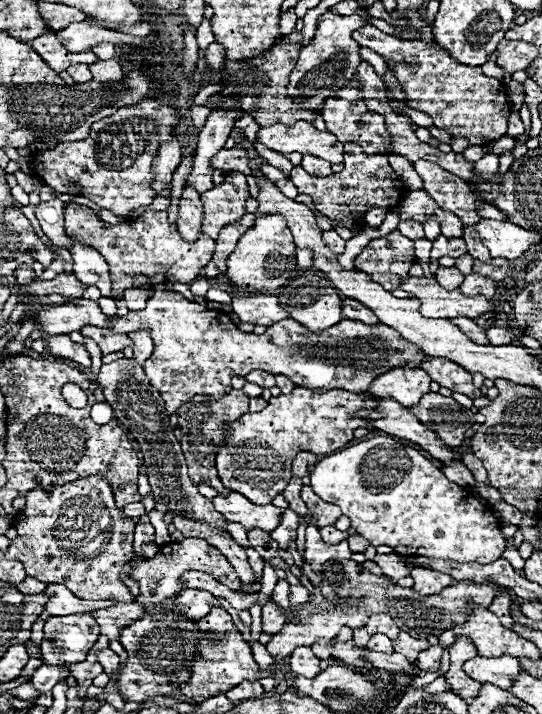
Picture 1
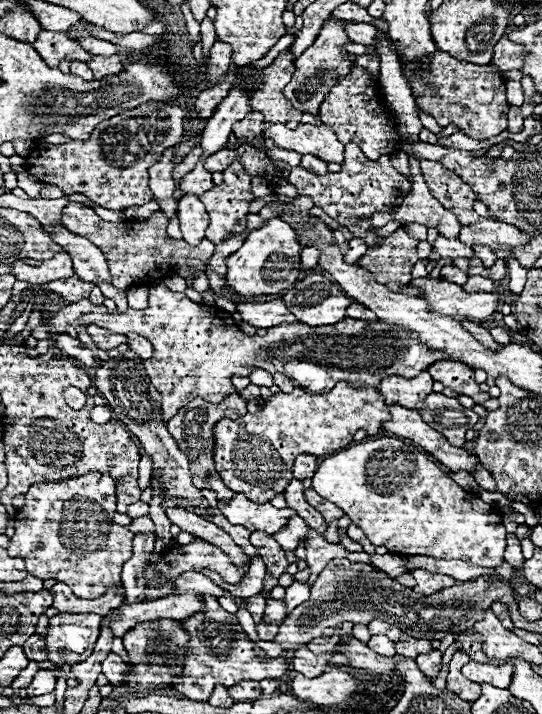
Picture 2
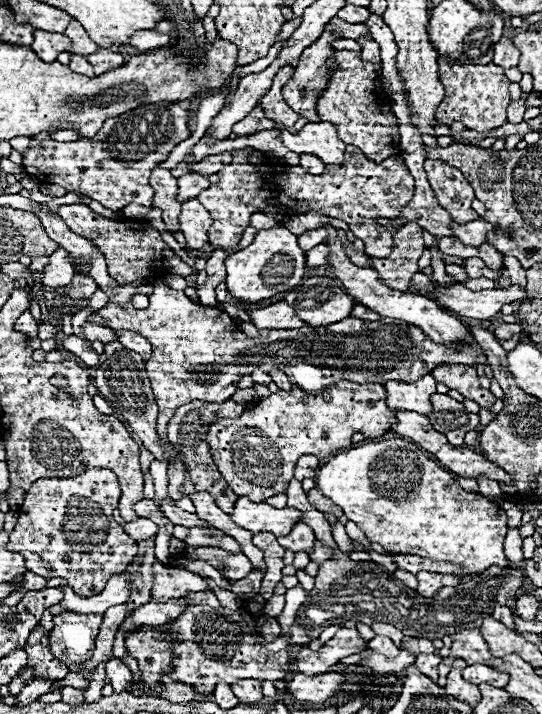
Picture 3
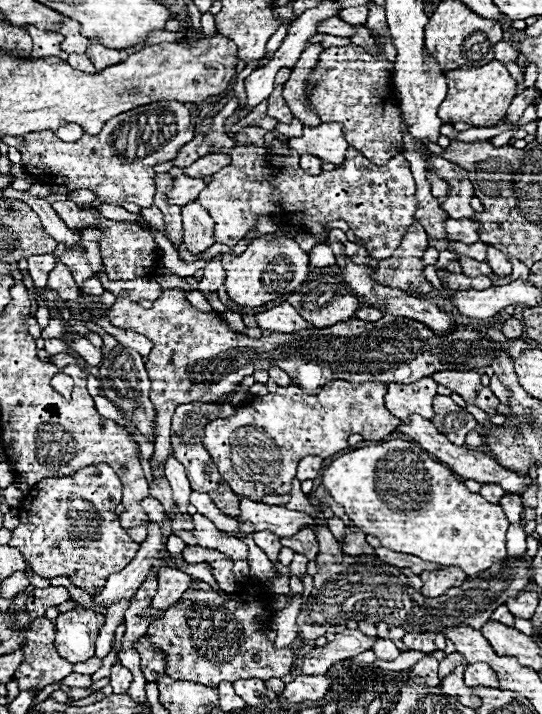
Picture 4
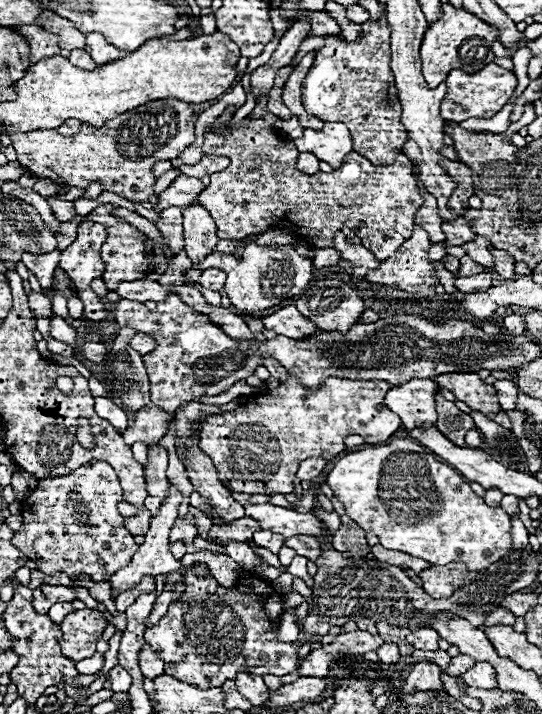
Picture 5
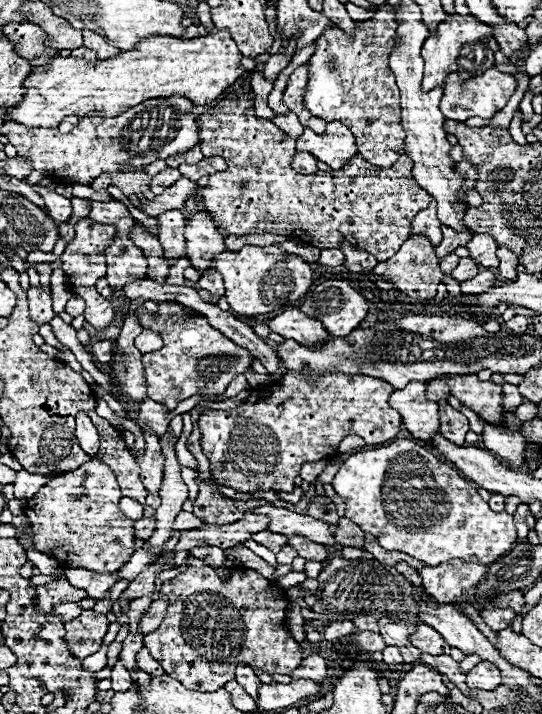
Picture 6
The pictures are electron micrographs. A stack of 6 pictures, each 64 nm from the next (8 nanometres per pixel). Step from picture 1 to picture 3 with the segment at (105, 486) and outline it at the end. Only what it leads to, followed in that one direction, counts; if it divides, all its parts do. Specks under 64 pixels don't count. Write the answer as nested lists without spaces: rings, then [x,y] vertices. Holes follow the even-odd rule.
[[[90,468],[90,470],[86,470],[86,472],[82,472],[82,474],[74,476],[74,478],[40,478],[40,480],[36,480],[36,482],[32,484],[32,488],[26,492],[24,504],[20,506],[20,512],[18,512],[18,524],[16,524],[16,528],[10,532],[10,542],[8,542],[6,546],[12,548],[14,552],[24,554],[24,558],[26,558],[26,568],[28,568],[30,572],[34,572],[34,574],[38,574],[38,576],[42,576],[42,578],[46,578],[46,580],[56,578],[56,576],[66,578],[78,596],[86,596],[86,598],[88,598],[88,596],[96,596],[96,594],[102,592],[102,588],[106,586],[108,578],[110,578],[112,574],[124,572],[126,566],[134,560],[134,556],[136,556],[136,552],[138,552],[138,544],[122,530],[122,526],[120,526],[120,524],[114,520],[114,516],[112,516],[114,508],[118,506],[120,494],[122,494],[122,492],[120,492],[120,482],[118,482],[116,474],[114,474],[112,470],[108,470],[108,468]]]

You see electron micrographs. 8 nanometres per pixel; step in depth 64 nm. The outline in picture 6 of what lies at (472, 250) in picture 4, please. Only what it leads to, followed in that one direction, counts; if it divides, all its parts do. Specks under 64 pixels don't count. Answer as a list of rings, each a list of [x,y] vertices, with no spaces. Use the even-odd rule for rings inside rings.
[[[474,234],[470,244],[466,244],[466,248],[470,250],[470,256],[480,264],[480,266],[486,266],[486,268],[498,268],[500,260],[496,258],[496,240],[488,234]]]

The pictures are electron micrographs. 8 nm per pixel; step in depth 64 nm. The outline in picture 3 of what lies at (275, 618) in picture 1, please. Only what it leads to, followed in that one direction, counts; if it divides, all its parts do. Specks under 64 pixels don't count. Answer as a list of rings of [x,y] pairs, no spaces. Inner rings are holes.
[[[272,596],[268,602],[266,602],[266,606],[264,606],[264,614],[268,614],[268,616],[272,616],[272,618],[276,618],[280,612],[282,612],[282,608],[284,608],[284,596]]]

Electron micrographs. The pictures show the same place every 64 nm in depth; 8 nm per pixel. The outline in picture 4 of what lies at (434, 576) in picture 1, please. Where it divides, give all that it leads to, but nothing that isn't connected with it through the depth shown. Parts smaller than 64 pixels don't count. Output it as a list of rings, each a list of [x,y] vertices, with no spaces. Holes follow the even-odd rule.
[[[448,566],[448,568],[442,568],[442,570],[434,570],[434,572],[422,572],[420,578],[424,582],[420,592],[428,598],[438,598],[438,596],[446,594],[448,588],[464,584],[470,576],[458,566]]]

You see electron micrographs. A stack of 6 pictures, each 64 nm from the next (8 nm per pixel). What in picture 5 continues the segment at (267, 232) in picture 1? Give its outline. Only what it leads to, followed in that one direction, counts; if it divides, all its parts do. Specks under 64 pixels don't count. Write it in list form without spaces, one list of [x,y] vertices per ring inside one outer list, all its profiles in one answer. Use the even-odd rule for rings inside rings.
[[[118,208],[118,210],[116,210],[116,216],[118,216],[118,218],[124,218],[124,220],[126,220],[126,222],[130,222],[130,224],[134,224],[134,226],[136,226],[142,234],[146,234],[148,238],[158,240],[158,242],[162,244],[162,248],[164,248],[166,258],[168,258],[168,260],[172,260],[172,254],[170,254],[170,250],[164,246],[164,240],[162,240],[162,236],[160,236],[160,232],[158,232],[156,224],[148,222],[146,218],[142,218],[142,216],[138,216],[138,214],[134,214],[134,212],[130,212],[130,210],[126,210],[126,208]],[[254,242],[244,246],[242,256],[214,252],[207,256],[200,264],[193,264],[192,268],[205,270],[218,268],[226,272],[226,294],[232,306],[240,312],[252,314],[258,310],[266,310],[278,306],[284,300],[296,298],[312,280],[312,260],[300,256],[290,244],[286,246],[258,246]]]

